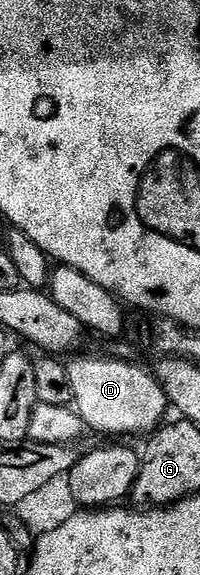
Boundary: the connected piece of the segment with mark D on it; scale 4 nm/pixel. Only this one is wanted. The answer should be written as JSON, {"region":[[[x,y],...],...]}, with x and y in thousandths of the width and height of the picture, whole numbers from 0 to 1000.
{"region":[[[420,617],[350,623],[335,640],[360,706],[450,751],[490,750],[505,757],[705,757],[720,750],[780,751],[810,741],[830,727],[825,713],[850,713],[855,703],[825,689],[825,675],[750,647],[745,654],[715,640],[680,638],[665,628],[580,621],[460,624]]]}

